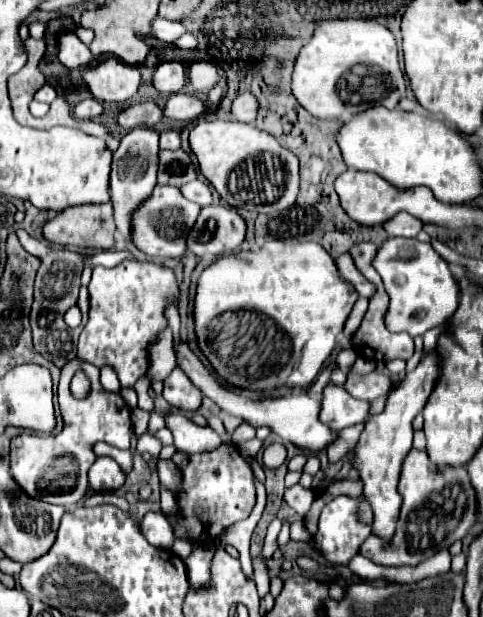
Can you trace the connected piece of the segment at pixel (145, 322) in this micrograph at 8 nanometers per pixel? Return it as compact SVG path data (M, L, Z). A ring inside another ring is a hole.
M127 259L111 269L95 267L89 283L89 321L81 331L77 355L99 369L103 365L113 367L121 387L133 387L147 373L145 347L167 325L163 307L167 299L177 303L177 291L173 271L157 263Z

